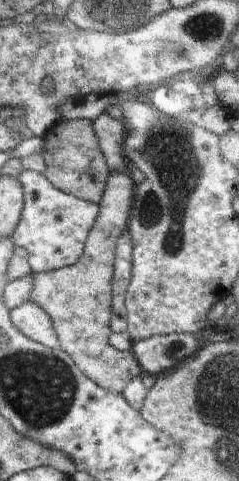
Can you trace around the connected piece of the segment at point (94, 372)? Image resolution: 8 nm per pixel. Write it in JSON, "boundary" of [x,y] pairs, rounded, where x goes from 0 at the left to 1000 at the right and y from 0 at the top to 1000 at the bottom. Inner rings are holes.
{"boundary":[[[473,356],[410,424],[418,439],[368,482],[339,536],[310,549],[192,568],[134,568],[142,601],[126,624],[172,634],[201,651],[255,723],[305,744],[331,769],[439,811],[502,819],[548,790],[603,782],[561,736],[498,732],[456,715],[456,661],[464,661],[464,603],[477,586],[477,536],[485,511],[523,486],[552,435],[565,380],[544,358]]]}

